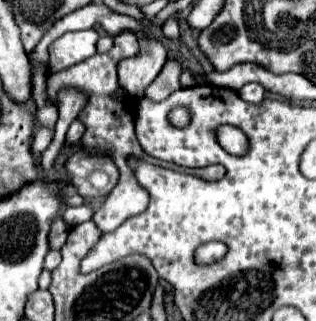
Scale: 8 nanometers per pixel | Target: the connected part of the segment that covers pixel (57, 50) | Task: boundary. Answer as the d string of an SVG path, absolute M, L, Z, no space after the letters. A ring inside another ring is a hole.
M79 30L79 32L65 32L49 46L49 72L59 72L69 68L77 62L91 58L97 50L97 30Z

